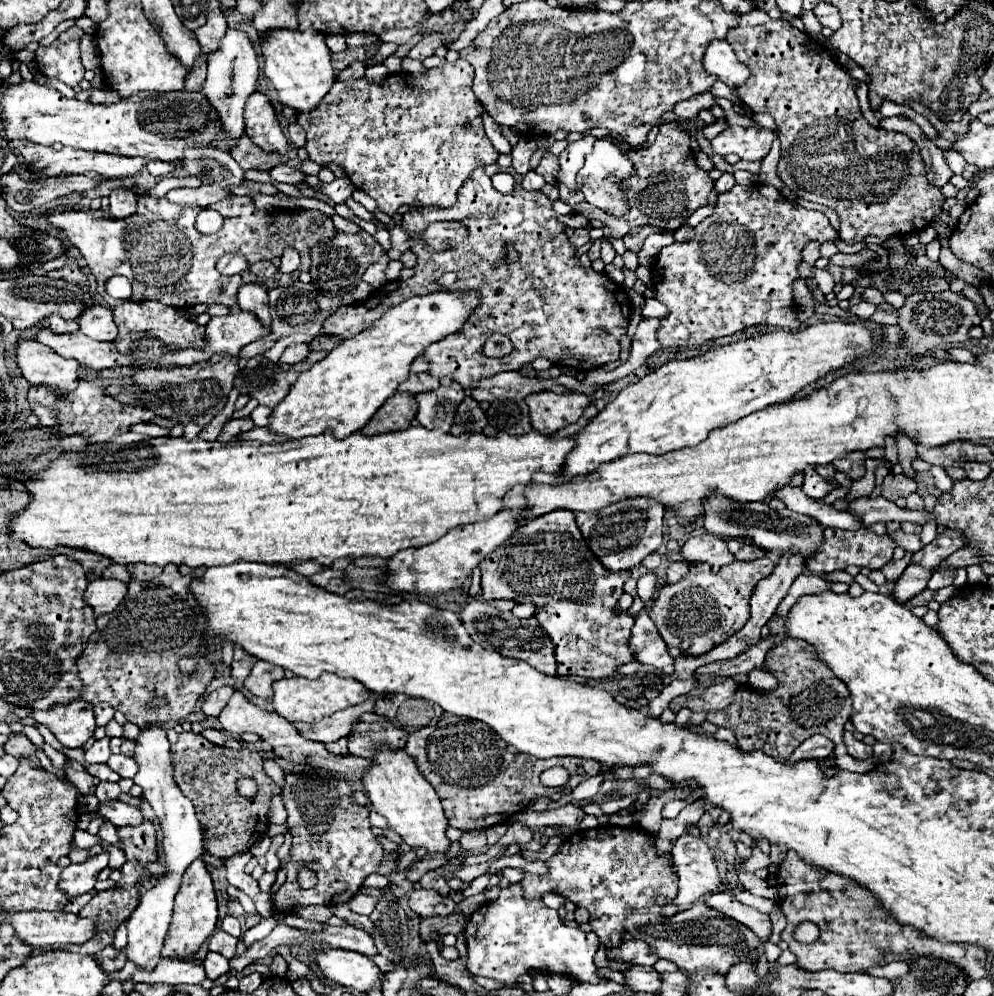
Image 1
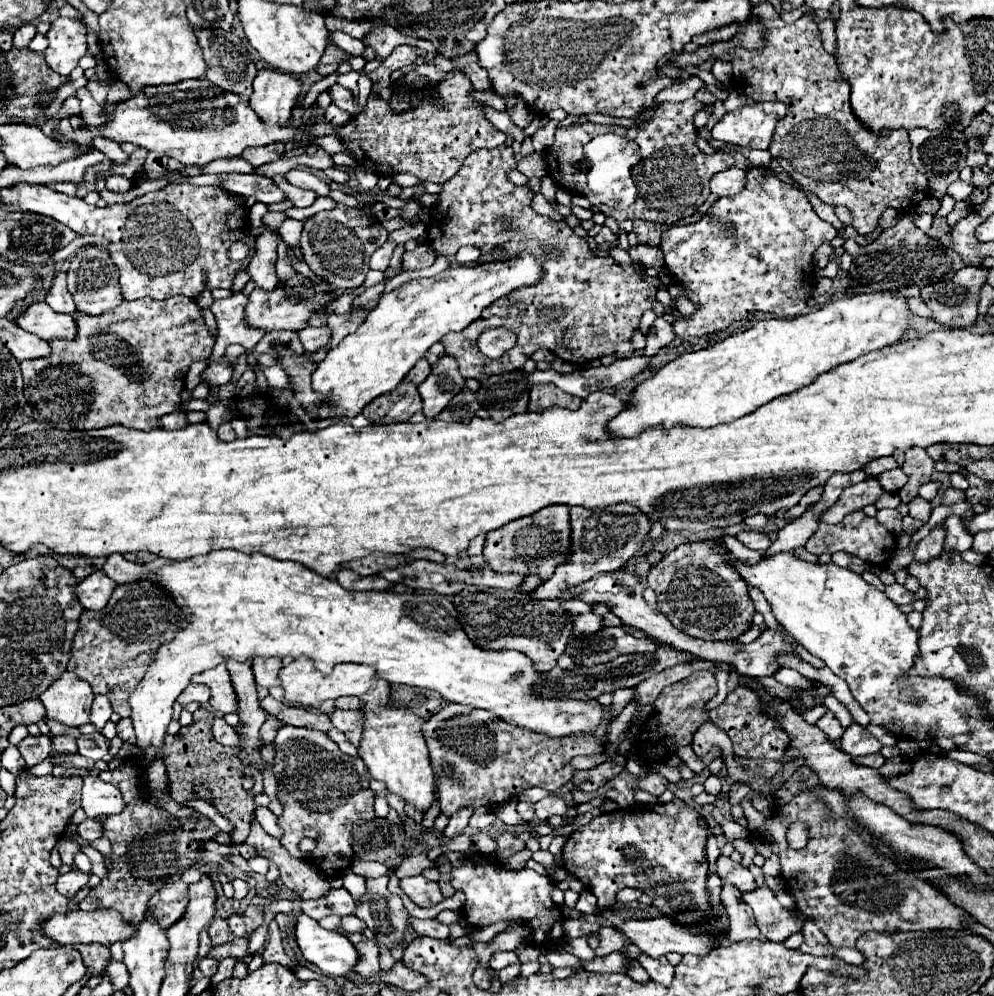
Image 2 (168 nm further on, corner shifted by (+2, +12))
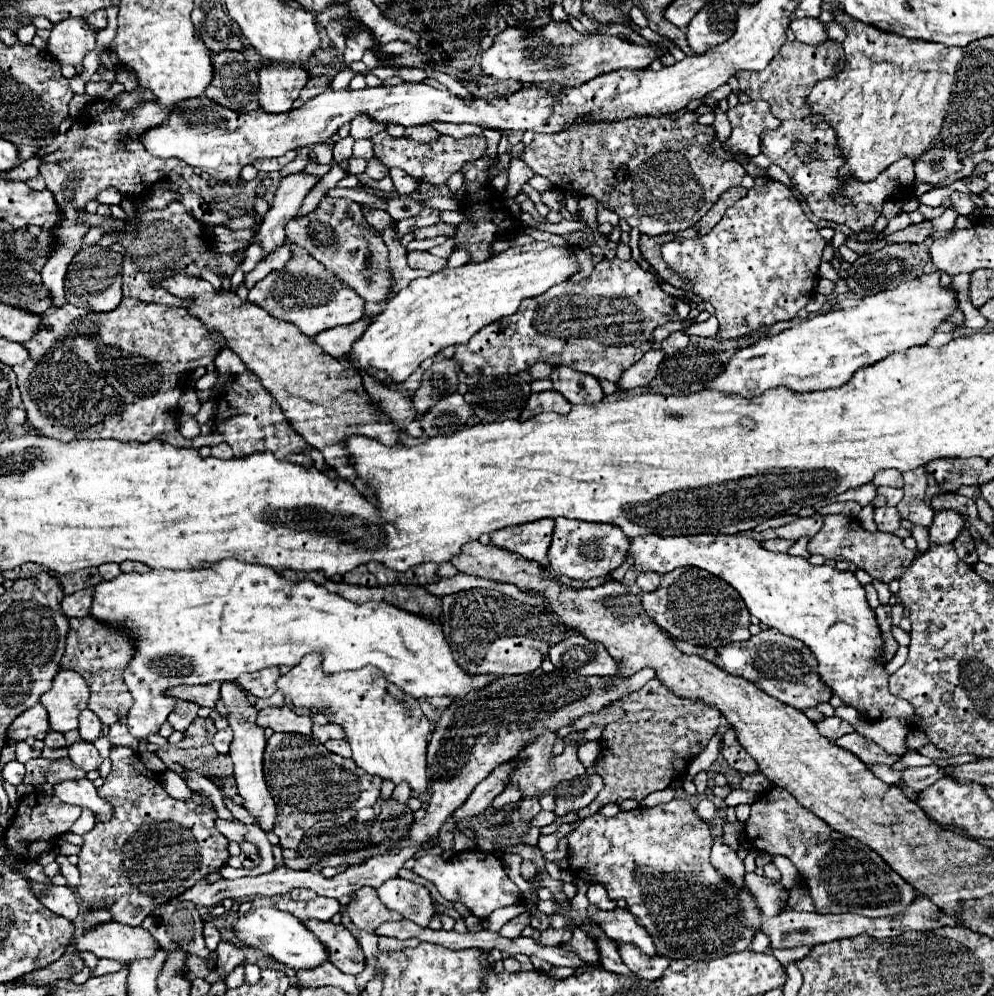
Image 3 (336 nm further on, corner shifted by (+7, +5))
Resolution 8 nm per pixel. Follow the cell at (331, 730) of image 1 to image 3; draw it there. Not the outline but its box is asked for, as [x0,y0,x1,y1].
[257,707,311,735]

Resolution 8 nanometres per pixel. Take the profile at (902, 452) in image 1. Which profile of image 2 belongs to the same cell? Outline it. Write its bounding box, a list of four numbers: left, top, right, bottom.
[898,448,934,504]

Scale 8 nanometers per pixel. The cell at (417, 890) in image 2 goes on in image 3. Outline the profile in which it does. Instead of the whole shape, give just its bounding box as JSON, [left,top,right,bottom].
[375,877,435,927]

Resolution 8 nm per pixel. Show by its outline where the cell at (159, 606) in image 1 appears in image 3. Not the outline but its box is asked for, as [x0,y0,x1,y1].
[61,615,133,725]

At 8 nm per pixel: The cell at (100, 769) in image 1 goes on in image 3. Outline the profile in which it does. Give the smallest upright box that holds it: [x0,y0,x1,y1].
[23,759,85,785]

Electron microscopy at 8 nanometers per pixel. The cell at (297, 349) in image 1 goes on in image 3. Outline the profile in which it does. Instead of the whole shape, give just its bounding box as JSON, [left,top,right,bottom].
[313,319,371,359]

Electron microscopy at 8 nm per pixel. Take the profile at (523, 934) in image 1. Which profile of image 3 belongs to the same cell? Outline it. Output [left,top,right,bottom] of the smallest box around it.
[413,849,521,919]

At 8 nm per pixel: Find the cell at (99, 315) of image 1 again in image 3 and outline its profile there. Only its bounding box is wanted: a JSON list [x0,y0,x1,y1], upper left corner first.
[65,245,123,311]

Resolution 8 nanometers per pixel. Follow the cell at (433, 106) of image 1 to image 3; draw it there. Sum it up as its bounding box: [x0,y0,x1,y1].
[373,133,487,185]

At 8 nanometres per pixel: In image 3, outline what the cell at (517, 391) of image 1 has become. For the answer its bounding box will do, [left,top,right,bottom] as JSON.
[617,349,665,389]

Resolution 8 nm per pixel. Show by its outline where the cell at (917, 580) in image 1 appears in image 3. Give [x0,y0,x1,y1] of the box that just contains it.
[929,511,965,543]

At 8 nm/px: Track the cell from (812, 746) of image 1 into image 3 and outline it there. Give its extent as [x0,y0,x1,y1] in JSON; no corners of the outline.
[817,717,855,741]

